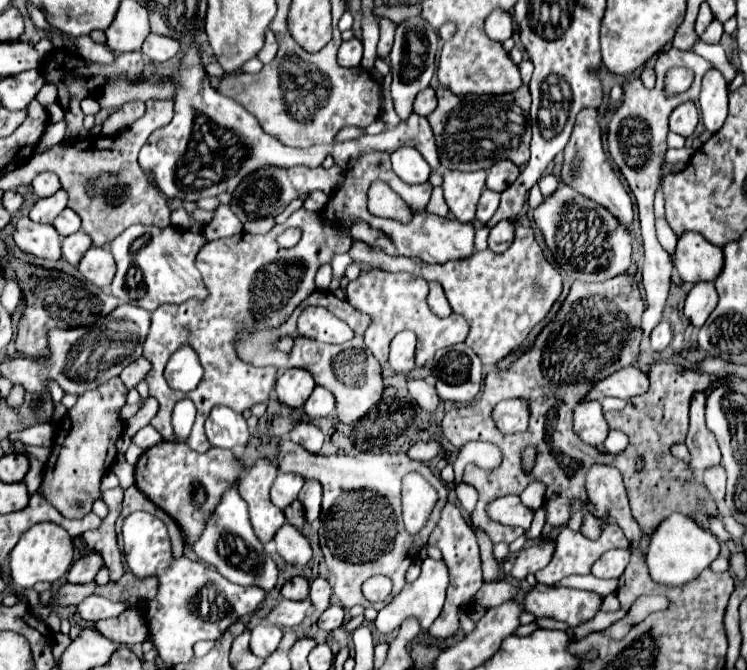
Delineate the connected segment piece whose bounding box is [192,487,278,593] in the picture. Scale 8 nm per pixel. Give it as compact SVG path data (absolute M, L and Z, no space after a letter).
M236 487L224 493L222 501L216 507L216 513L208 521L202 537L192 549L200 561L208 563L214 567L220 575L224 575L228 581L236 585L258 585L266 593L270 593L276 587L278 581L278 567L274 559L264 551L264 545L256 537L250 517L248 517L248 507L240 499Z

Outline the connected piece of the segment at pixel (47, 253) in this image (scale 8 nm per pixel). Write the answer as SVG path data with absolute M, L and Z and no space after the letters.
M20 217L14 227L14 241L22 251L28 251L44 259L60 259L60 235L54 225L32 223L28 217Z

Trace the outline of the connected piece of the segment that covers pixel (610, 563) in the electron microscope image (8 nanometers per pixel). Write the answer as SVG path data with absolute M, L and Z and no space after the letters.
M612 549L594 563L592 575L600 579L618 579L624 573L628 561L630 561L628 549Z

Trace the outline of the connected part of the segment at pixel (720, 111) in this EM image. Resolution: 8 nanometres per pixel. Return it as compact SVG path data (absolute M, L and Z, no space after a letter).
M712 69L702 79L700 91L700 113L708 131L716 133L724 125L728 115L728 93L726 93L726 79L720 71Z

